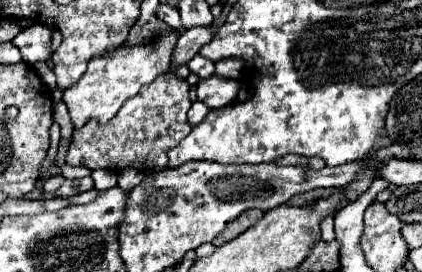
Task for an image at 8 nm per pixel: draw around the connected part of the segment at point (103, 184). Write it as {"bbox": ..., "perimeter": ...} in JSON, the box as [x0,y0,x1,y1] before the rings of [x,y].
{"bbox":[91,169,117,189],"perimeter":[[[93,169],[91,177],[93,177],[97,189],[107,189],[107,187],[117,185],[117,175],[113,171],[109,171],[109,169]]]}

